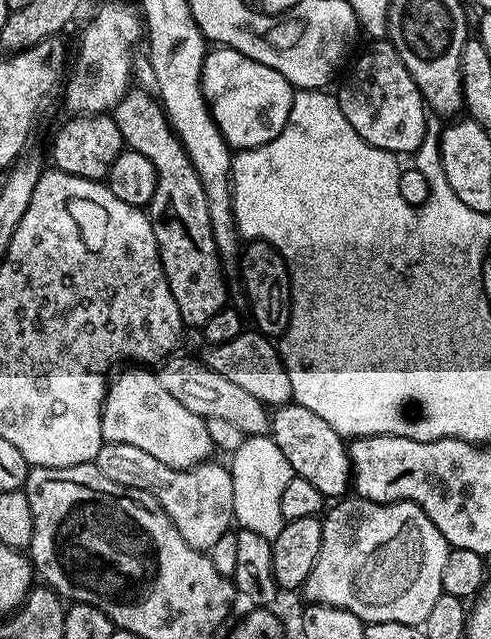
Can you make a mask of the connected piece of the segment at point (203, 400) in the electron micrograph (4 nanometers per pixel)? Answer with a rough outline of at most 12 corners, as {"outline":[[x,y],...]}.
{"outline":[[173,354],[163,388],[204,420],[222,418],[245,436],[269,435],[269,405]]}

